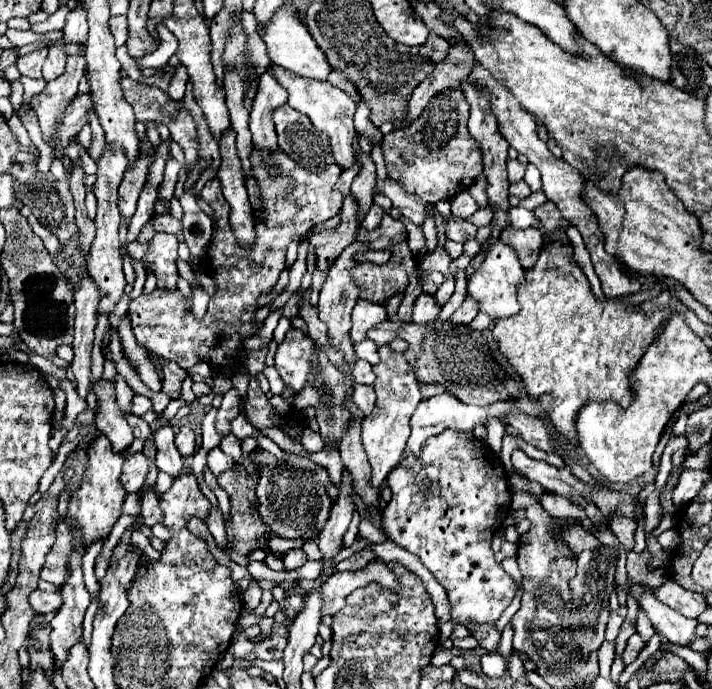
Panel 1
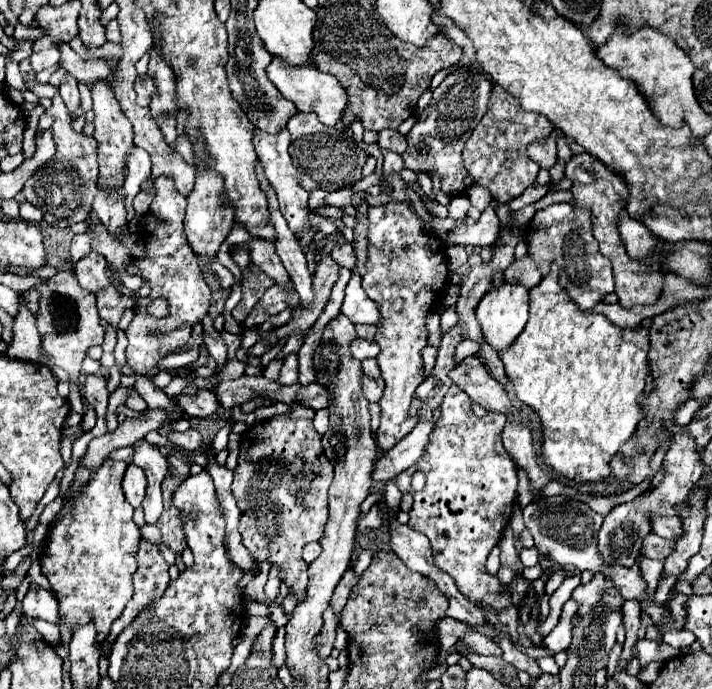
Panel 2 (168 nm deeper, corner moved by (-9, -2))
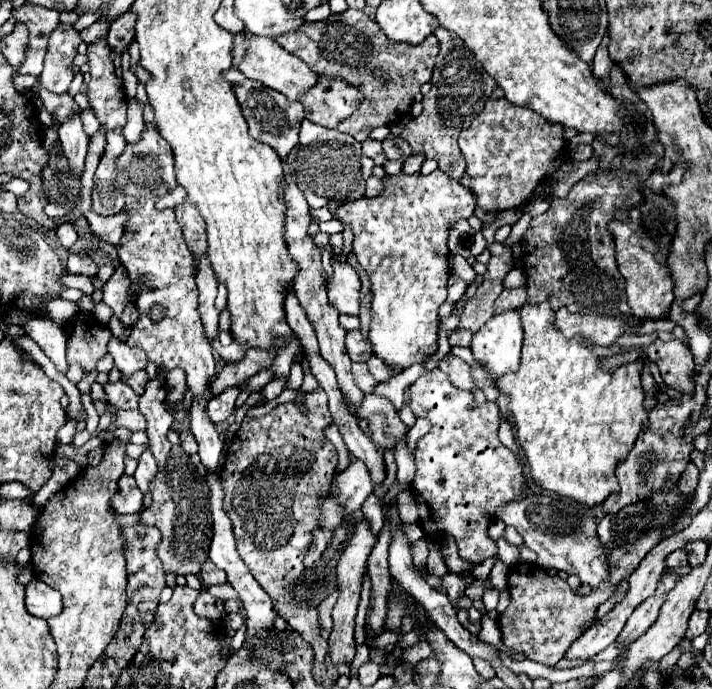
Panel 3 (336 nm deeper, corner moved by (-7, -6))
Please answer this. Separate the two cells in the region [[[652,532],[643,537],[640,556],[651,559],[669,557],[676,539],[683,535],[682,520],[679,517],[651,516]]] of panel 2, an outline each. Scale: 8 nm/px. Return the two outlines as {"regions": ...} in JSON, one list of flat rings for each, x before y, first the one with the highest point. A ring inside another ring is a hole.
{"regions":[[[651,516,652,532,657,537,676,541,683,535,682,520,679,517]],[[649,532,643,537,640,556,651,559,664,559,669,557,675,547,676,541,670,541,657,537,657,534]]]}

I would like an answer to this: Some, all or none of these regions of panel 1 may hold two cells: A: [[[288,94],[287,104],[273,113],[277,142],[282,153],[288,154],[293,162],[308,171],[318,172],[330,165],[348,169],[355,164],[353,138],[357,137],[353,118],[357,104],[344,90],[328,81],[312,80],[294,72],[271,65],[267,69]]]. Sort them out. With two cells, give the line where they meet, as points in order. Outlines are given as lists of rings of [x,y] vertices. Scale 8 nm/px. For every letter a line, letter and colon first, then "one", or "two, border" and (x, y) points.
A: two, border (287, 104), (301, 111), (317, 129), (327, 135), (331, 154), (338, 164)

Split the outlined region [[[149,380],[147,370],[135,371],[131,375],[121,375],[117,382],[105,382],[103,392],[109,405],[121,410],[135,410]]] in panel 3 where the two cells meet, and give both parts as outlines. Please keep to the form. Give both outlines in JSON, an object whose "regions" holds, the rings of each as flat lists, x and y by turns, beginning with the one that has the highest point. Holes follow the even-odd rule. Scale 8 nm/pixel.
{"regions":[[[143,369,135,371,131,375,121,375,120,380,122,380,126,386,131,387,131,389,135,392,135,395,141,397,150,379,149,376,147,376,147,370]],[[122,380,105,382,102,387,109,405,112,404,116,408,121,408,121,410,135,410,138,408,138,400,140,397,135,395,133,389,126,386]]]}

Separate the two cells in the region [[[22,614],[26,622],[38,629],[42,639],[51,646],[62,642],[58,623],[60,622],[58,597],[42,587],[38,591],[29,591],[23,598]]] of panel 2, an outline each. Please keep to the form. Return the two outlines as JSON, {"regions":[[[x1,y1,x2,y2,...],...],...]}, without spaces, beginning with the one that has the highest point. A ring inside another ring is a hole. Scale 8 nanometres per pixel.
{"regions":[[[42,587,38,591,29,591,23,598,22,614,25,618,42,618,46,622,60,622,58,597]],[[26,618,26,622,30,623,32,626,38,629,38,632,41,634,42,639,48,641,51,646,60,645,62,642,61,632,59,632,58,624,52,624,42,620,42,618]]]}

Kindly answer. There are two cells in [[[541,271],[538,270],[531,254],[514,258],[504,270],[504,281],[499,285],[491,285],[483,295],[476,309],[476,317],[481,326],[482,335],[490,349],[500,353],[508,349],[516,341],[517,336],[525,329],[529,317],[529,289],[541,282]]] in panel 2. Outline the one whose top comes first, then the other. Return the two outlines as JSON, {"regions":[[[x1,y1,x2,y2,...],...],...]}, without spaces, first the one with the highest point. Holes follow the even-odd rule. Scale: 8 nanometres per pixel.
{"regions":[[[525,254,521,258,514,258,509,267,504,270,504,281,520,282,526,288,534,288,541,282,541,271,538,270,531,254]],[[501,281,499,285,491,285,486,294,483,295,476,309,476,317,481,326,482,335,490,349,500,353,502,350,508,349,516,341,517,336,525,329,529,317,529,289,520,285,520,282]]]}

